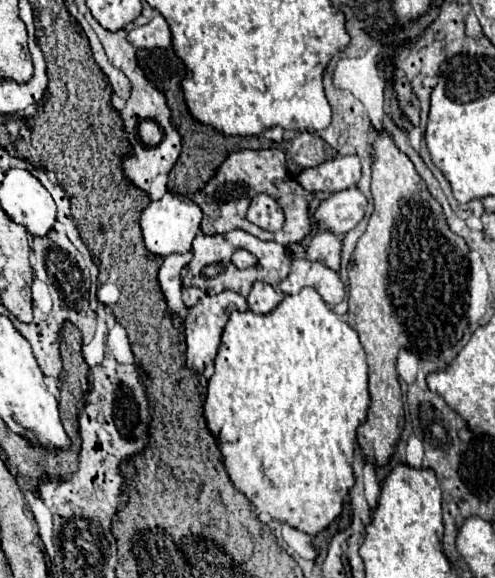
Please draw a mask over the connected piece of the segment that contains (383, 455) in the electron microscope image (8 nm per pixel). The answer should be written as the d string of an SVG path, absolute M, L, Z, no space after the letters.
M376 132L378 134L378 140L374 142L374 154L372 154L372 196L374 196L374 214L370 216L370 222L368 222L368 228L364 232L364 236L358 240L356 244L356 250L354 250L354 258L352 258L352 264L350 264L350 270L348 270L348 276L350 276L350 298L348 298L348 324L358 332L360 336L360 342L366 350L366 360L368 360L368 374L370 374L370 384L368 384L368 390L370 390L370 398L372 398L372 406L368 410L368 420L366 424L362 424L358 428L358 446L362 450L362 456L364 460L372 462L374 468L384 468L390 460L392 460L392 454L400 442L400 436L402 436L402 430L404 430L404 406L402 406L402 392L400 392L400 382L398 382L398 372L396 372L396 358L398 358L398 352L402 348L418 354L418 358L434 358L434 352L442 352L444 348L450 348L454 346L462 336L464 336L464 330L468 328L468 282L470 282L470 262L468 262L468 246L466 242L452 234L446 226L446 220L444 220L444 214L442 214L442 206L428 194L426 190L426 182L418 176L418 172L414 170L414 164L408 160L406 154L402 154L392 138L386 134L386 132Z

